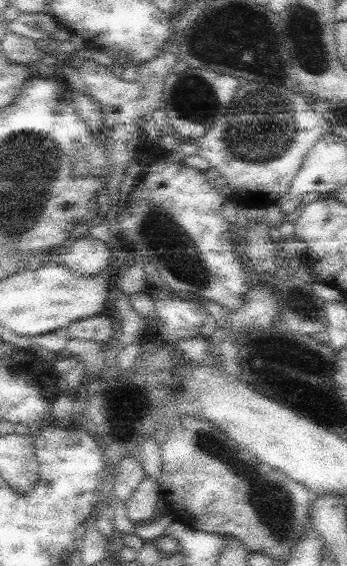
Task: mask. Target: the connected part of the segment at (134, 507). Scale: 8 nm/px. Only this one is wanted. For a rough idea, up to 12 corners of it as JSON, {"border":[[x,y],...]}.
{"border":[[149,475],[123,501],[127,517],[141,525],[157,511],[159,483]]}

